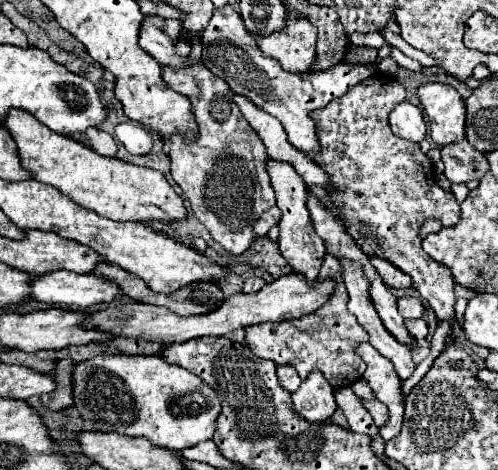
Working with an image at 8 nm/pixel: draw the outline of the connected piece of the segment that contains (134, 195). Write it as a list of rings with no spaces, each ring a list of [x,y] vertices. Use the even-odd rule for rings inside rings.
[[[10,110],[2,124],[10,130],[14,142],[18,144],[22,166],[30,170],[36,180],[58,188],[76,204],[120,222],[174,222],[186,218],[182,198],[174,192],[162,172],[134,166],[118,158],[100,156],[70,136],[44,128],[44,124],[24,110]]]

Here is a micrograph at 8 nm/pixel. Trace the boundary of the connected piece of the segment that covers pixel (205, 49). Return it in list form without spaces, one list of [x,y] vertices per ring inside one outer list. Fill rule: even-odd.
[[[222,6],[214,10],[214,18],[210,20],[208,28],[202,34],[202,60],[216,76],[228,82],[230,90],[234,94],[242,94],[248,100],[252,100],[258,108],[264,108],[264,112],[272,114],[280,120],[284,126],[288,140],[294,148],[298,148],[304,154],[320,152],[320,144],[316,138],[316,126],[310,120],[310,112],[316,108],[322,108],[334,98],[340,98],[348,88],[356,86],[364,78],[372,76],[376,72],[376,66],[382,58],[390,56],[392,46],[386,44],[378,50],[378,58],[368,66],[352,66],[352,64],[336,64],[328,72],[314,72],[312,76],[292,76],[292,72],[284,72],[276,60],[264,56],[260,48],[256,48],[256,40],[250,32],[246,32],[242,24],[242,16],[230,6]]]

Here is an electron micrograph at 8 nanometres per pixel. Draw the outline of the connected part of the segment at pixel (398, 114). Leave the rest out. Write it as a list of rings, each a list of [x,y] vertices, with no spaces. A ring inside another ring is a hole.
[[[408,102],[396,104],[396,108],[392,108],[392,112],[388,114],[388,122],[396,136],[410,142],[420,142],[426,134],[424,114],[420,112],[418,106]]]

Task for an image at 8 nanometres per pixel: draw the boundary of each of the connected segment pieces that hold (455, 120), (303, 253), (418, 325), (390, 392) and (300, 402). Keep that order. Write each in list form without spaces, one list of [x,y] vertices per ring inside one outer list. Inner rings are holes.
[[[422,84],[416,92],[430,122],[430,138],[440,146],[464,140],[466,108],[460,94],[446,84]]]
[[[268,158],[266,160],[266,172],[270,176],[270,184],[272,184],[274,194],[276,194],[276,206],[282,212],[282,218],[280,218],[280,224],[278,224],[278,228],[280,228],[280,236],[278,236],[280,252],[288,260],[288,264],[292,266],[294,272],[304,274],[310,282],[314,282],[318,278],[318,272],[320,272],[320,266],[322,266],[322,260],[324,260],[324,254],[326,254],[326,246],[320,240],[320,236],[314,232],[310,212],[306,208],[306,196],[308,196],[306,194],[306,184],[296,174],[292,164],[288,164],[288,162]]]
[[[416,318],[416,320],[406,320],[406,328],[408,332],[416,338],[416,340],[424,340],[428,334],[428,326],[424,318]]]
[[[360,344],[356,352],[366,360],[366,372],[364,380],[370,384],[376,400],[388,406],[388,420],[380,428],[380,436],[384,440],[392,440],[402,426],[404,416],[404,396],[402,396],[402,380],[396,376],[396,370],[392,368],[392,362],[370,344]]]
[[[312,370],[300,388],[292,394],[296,412],[308,422],[326,422],[338,408],[334,402],[334,390],[320,370]]]

